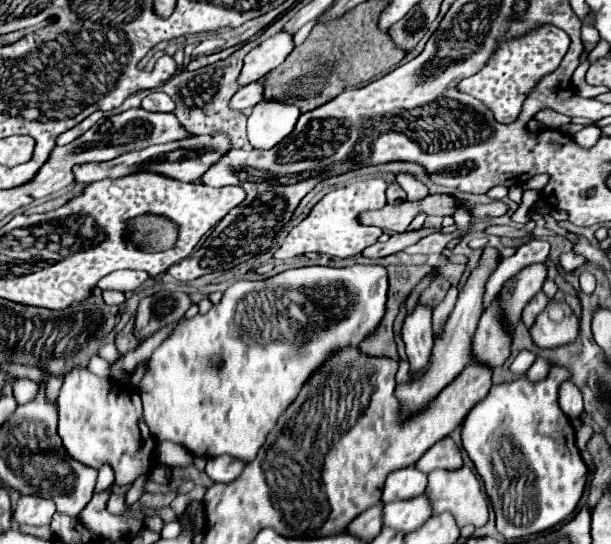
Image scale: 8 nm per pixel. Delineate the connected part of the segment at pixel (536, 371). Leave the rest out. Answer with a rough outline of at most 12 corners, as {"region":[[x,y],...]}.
{"region":[[537,357],[527,371],[529,381],[539,381],[549,373],[551,363]]}

